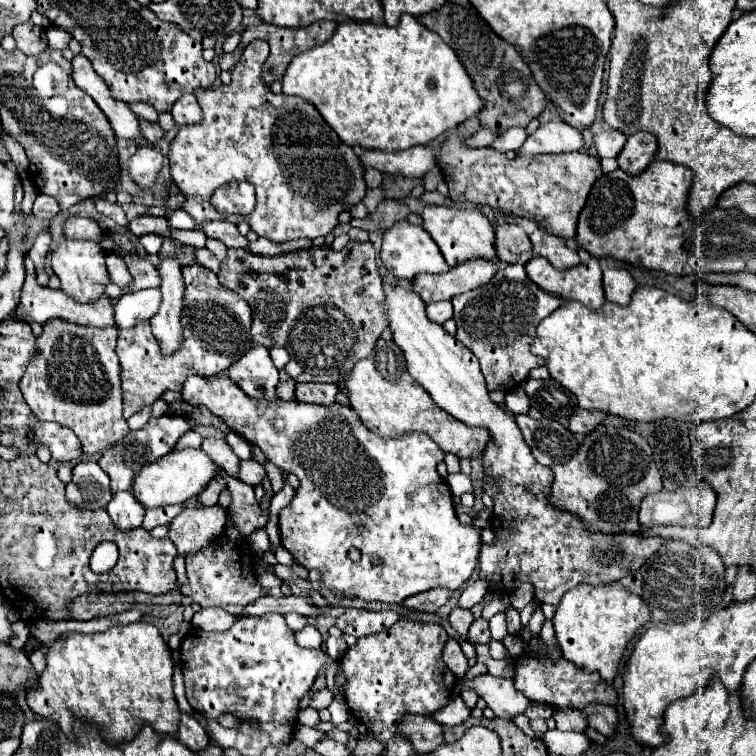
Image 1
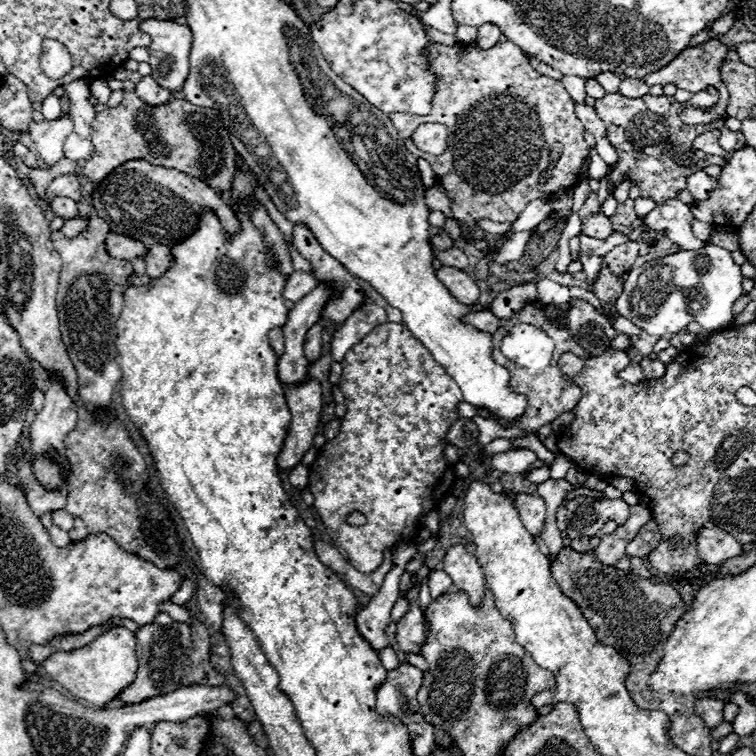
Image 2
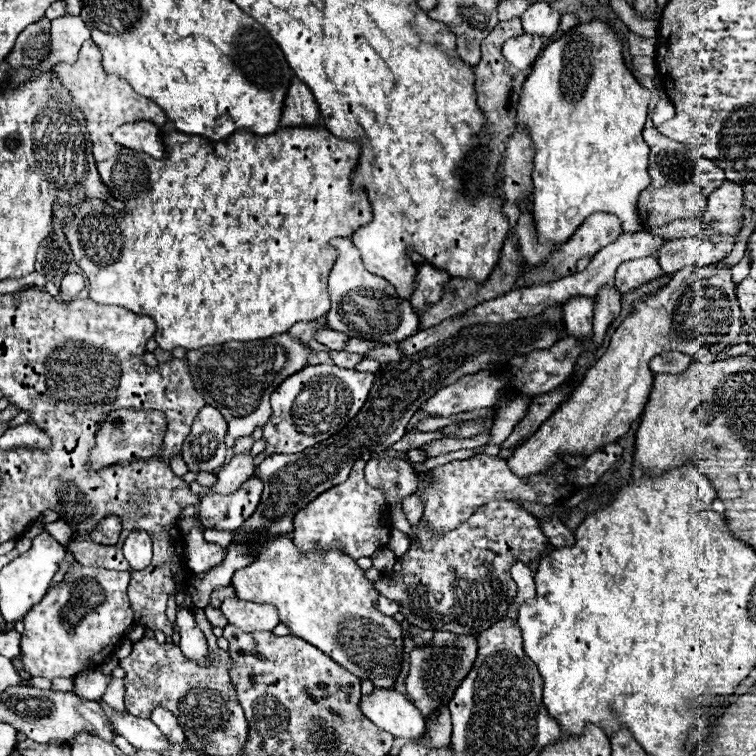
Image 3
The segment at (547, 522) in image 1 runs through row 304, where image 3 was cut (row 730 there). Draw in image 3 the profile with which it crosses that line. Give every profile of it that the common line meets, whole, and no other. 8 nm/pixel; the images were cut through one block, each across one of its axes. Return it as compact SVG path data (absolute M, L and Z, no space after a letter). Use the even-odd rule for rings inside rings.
M376 688L370 696L364 696L360 708L368 720L380 730L390 732L396 738L422 738L426 732L422 712L400 692Z

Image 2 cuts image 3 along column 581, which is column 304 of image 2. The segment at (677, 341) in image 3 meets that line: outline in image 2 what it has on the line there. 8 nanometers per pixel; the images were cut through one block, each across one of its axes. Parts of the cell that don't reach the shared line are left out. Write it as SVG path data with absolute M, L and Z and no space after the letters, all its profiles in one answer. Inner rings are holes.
M306 378L300 386L286 386L286 404L290 408L292 420L282 454L276 458L276 466L282 470L294 468L312 446L322 412L320 382Z

